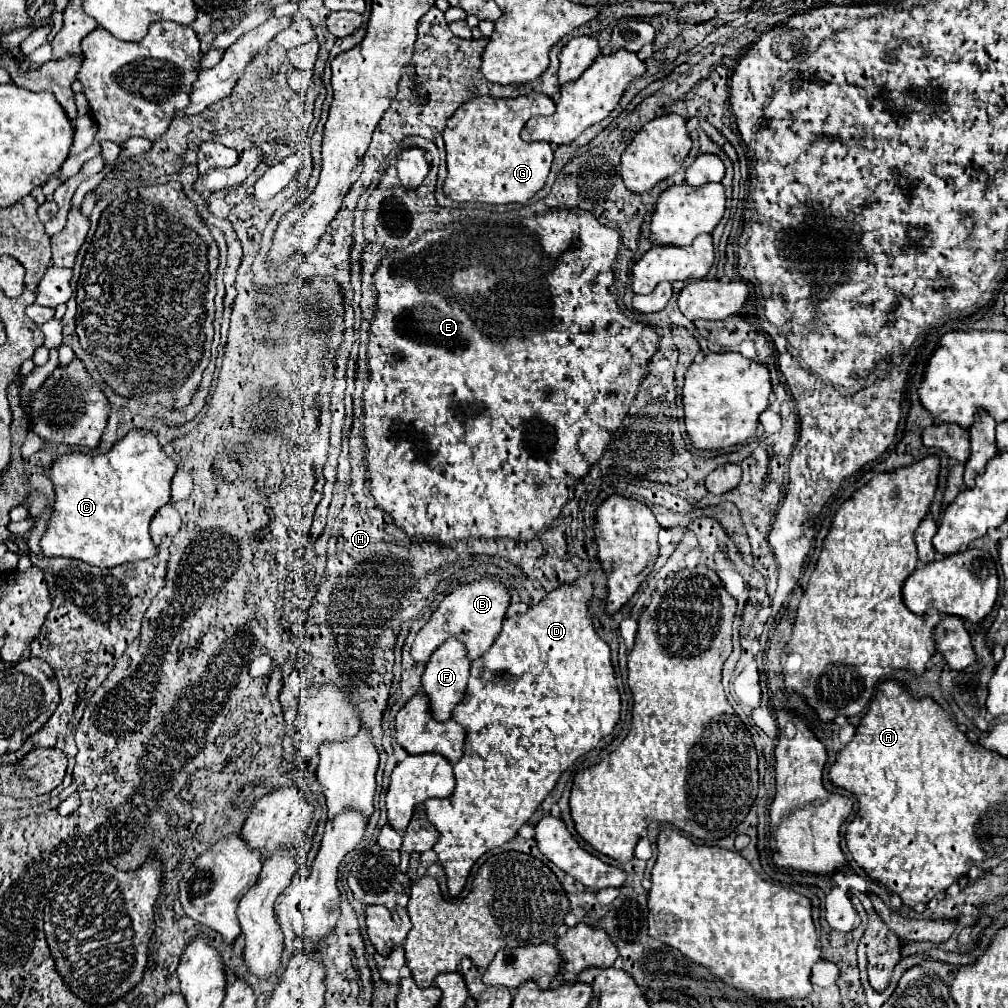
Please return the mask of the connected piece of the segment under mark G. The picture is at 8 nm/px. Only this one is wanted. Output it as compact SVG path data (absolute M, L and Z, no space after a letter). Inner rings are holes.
M529 93L515 99L495 99L495 97L475 97L463 103L451 119L447 119L443 139L447 151L447 177L443 183L443 193L451 201L479 201L491 205L507 205L507 203L527 203L539 189L543 189L547 175L553 163L553 151L547 143L525 143L517 139L523 125L529 117L535 115L551 115L555 111L555 103L543 93Z

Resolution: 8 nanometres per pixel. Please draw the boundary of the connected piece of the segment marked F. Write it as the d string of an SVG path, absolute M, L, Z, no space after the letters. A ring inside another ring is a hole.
M447 639L429 659L423 679L421 679L421 689L423 693L431 699L431 709L433 717L437 721L447 721L455 709L455 705L463 699L465 689L467 689L467 679L469 679L469 667L471 661L467 657L467 649L459 639Z

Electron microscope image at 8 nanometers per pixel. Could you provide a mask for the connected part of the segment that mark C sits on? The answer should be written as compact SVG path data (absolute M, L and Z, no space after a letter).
M131 431L117 441L111 451L103 455L69 453L61 455L47 469L47 477L55 489L53 513L47 529L41 537L41 551L45 557L71 557L95 567L117 567L123 563L151 559L157 549L149 537L149 521L171 499L171 479L177 471L177 463L163 453L155 433Z

